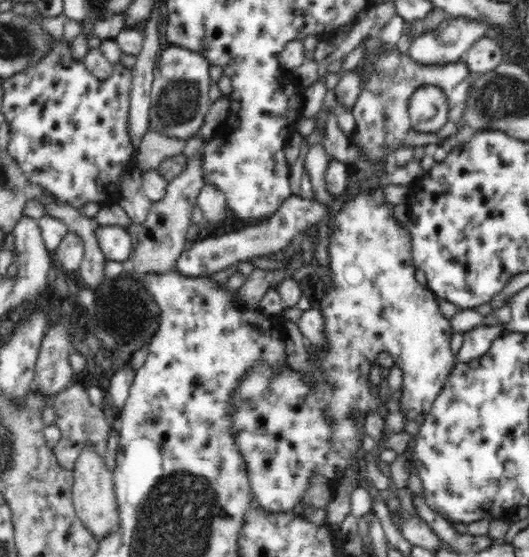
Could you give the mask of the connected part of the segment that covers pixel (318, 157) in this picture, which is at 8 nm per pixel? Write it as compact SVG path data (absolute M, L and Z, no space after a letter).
M322 143L311 144L304 161L304 168L311 176L314 200L322 202L323 205L331 205L336 200L329 191L325 189L325 172L331 156L325 151Z

